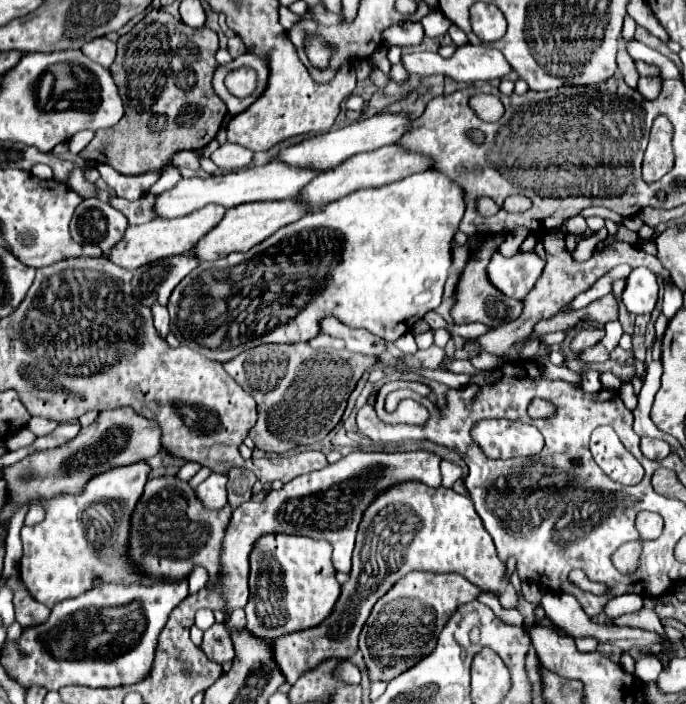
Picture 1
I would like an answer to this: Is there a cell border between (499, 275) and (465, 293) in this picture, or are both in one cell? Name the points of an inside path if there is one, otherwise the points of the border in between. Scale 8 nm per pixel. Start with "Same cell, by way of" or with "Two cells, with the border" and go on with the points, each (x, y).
Two cells, with the border (497, 251), (492, 256), (488, 268), (486, 268), (490, 284), (495, 286), (502, 294), (514, 300), (523, 301)

